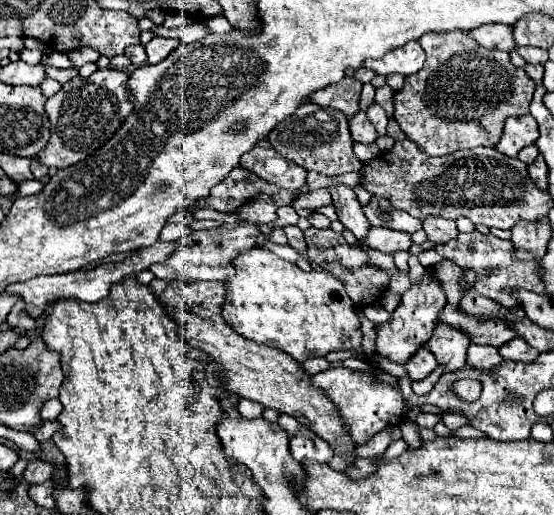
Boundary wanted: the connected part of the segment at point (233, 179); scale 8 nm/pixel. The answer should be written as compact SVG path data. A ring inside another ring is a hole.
M234 168L228 176L228 182L218 184L214 188L214 196L210 194L204 200L206 208L214 208L218 212L234 212L242 202L252 198L254 194L274 194L274 190L280 190L278 186L270 182L262 182L262 178L256 176L256 180L250 180L250 170L246 168Z

